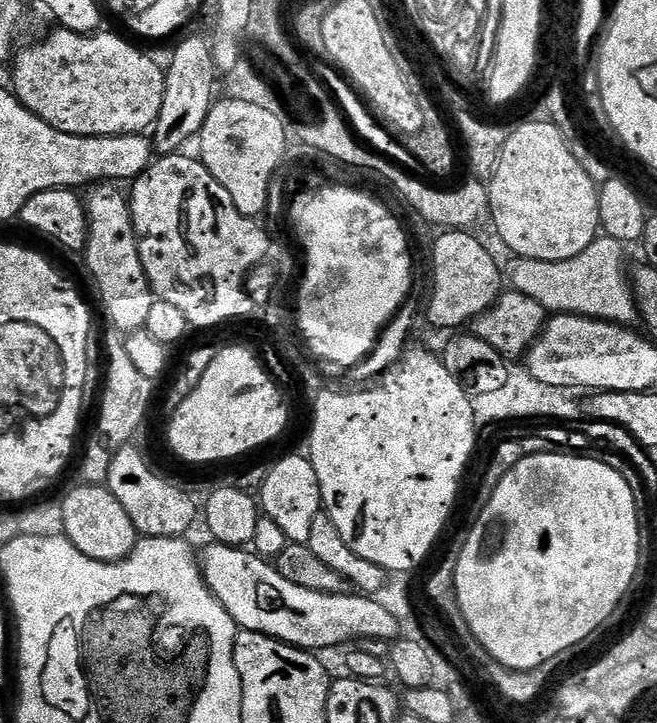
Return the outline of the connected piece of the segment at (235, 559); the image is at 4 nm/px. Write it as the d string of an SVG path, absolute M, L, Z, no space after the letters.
M209 543L209 548L199 557L200 573L208 589L222 602L222 606L236 623L237 629L245 632L261 632L281 640L283 644L293 644L296 648L305 650L320 650L316 648L336 648L339 644L351 645L353 642L366 640L395 641L401 635L402 627L398 619L380 606L373 597L363 594L335 596L332 593L316 592L295 585L276 568L275 563L265 557L257 556L255 551L244 548L231 548L225 544Z

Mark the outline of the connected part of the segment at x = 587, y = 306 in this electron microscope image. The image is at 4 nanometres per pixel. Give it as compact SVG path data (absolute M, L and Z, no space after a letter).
M597 235L582 254L558 262L517 259L511 265L512 284L515 291L534 298L552 314L589 316L591 320L608 320L611 324L631 325L637 319L637 304L630 287L629 277L624 276L625 249L617 240Z

